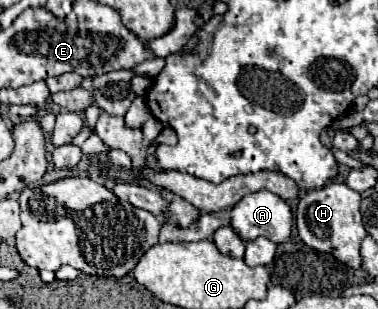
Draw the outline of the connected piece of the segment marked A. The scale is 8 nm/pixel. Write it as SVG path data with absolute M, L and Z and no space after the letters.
M254 192L252 196L244 196L244 200L240 200L230 210L230 226L242 240L254 240L258 236L264 236L274 244L280 244L290 238L292 212L290 212L290 206L280 196L272 192Z

